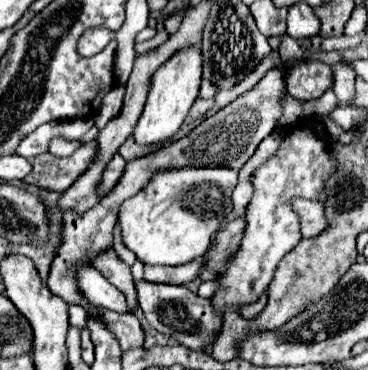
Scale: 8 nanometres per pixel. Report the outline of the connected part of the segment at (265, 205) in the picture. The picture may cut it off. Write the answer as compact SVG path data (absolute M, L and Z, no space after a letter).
M294 128L288 132L286 140L278 152L254 174L254 196L246 210L246 234L240 250L234 254L228 270L218 278L220 290L212 296L214 308L224 314L228 308L240 310L242 304L258 300L258 296L268 288L276 264L300 242L298 218L286 202L292 196L302 196L308 200L324 202L324 180L332 174L332 158L328 142L320 132L312 128Z

